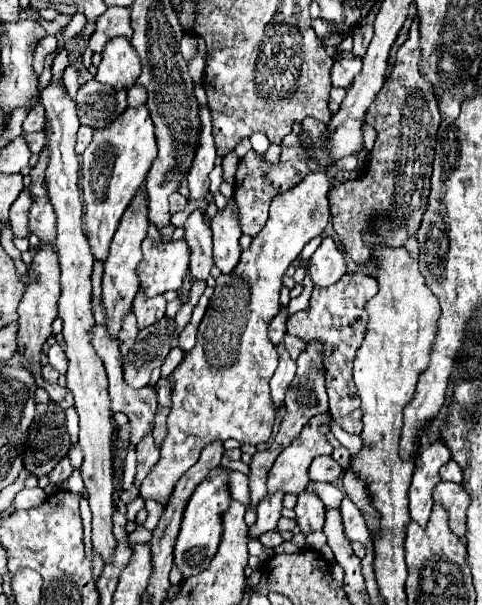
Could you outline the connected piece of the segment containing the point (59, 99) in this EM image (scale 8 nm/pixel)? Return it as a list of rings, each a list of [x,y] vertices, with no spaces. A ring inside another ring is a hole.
[[[51,83],[41,93],[41,103],[45,107],[47,123],[51,127],[49,151],[51,161],[47,167],[45,183],[49,191],[49,201],[55,207],[57,215],[57,253],[61,265],[61,297],[59,297],[59,317],[63,319],[63,337],[65,337],[65,353],[69,359],[67,371],[67,389],[75,397],[75,407],[79,413],[79,445],[83,449],[83,465],[81,475],[83,483],[89,491],[89,505],[93,511],[93,549],[103,555],[107,561],[117,545],[111,533],[111,515],[113,515],[113,467],[111,467],[111,401],[107,393],[107,375],[103,361],[91,347],[89,329],[95,319],[91,313],[91,269],[93,269],[93,253],[89,249],[87,237],[83,233],[83,201],[77,187],[77,171],[79,159],[75,153],[75,135],[79,129],[79,119],[75,111],[75,101],[67,95],[63,85]]]

